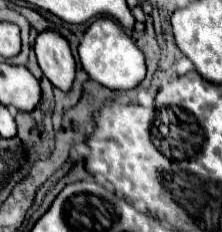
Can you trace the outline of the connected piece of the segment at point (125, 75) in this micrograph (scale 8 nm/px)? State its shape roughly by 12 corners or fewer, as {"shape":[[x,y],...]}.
{"shape":[[96,19],[78,57],[90,79],[134,89],[144,55],[112,19]]}

